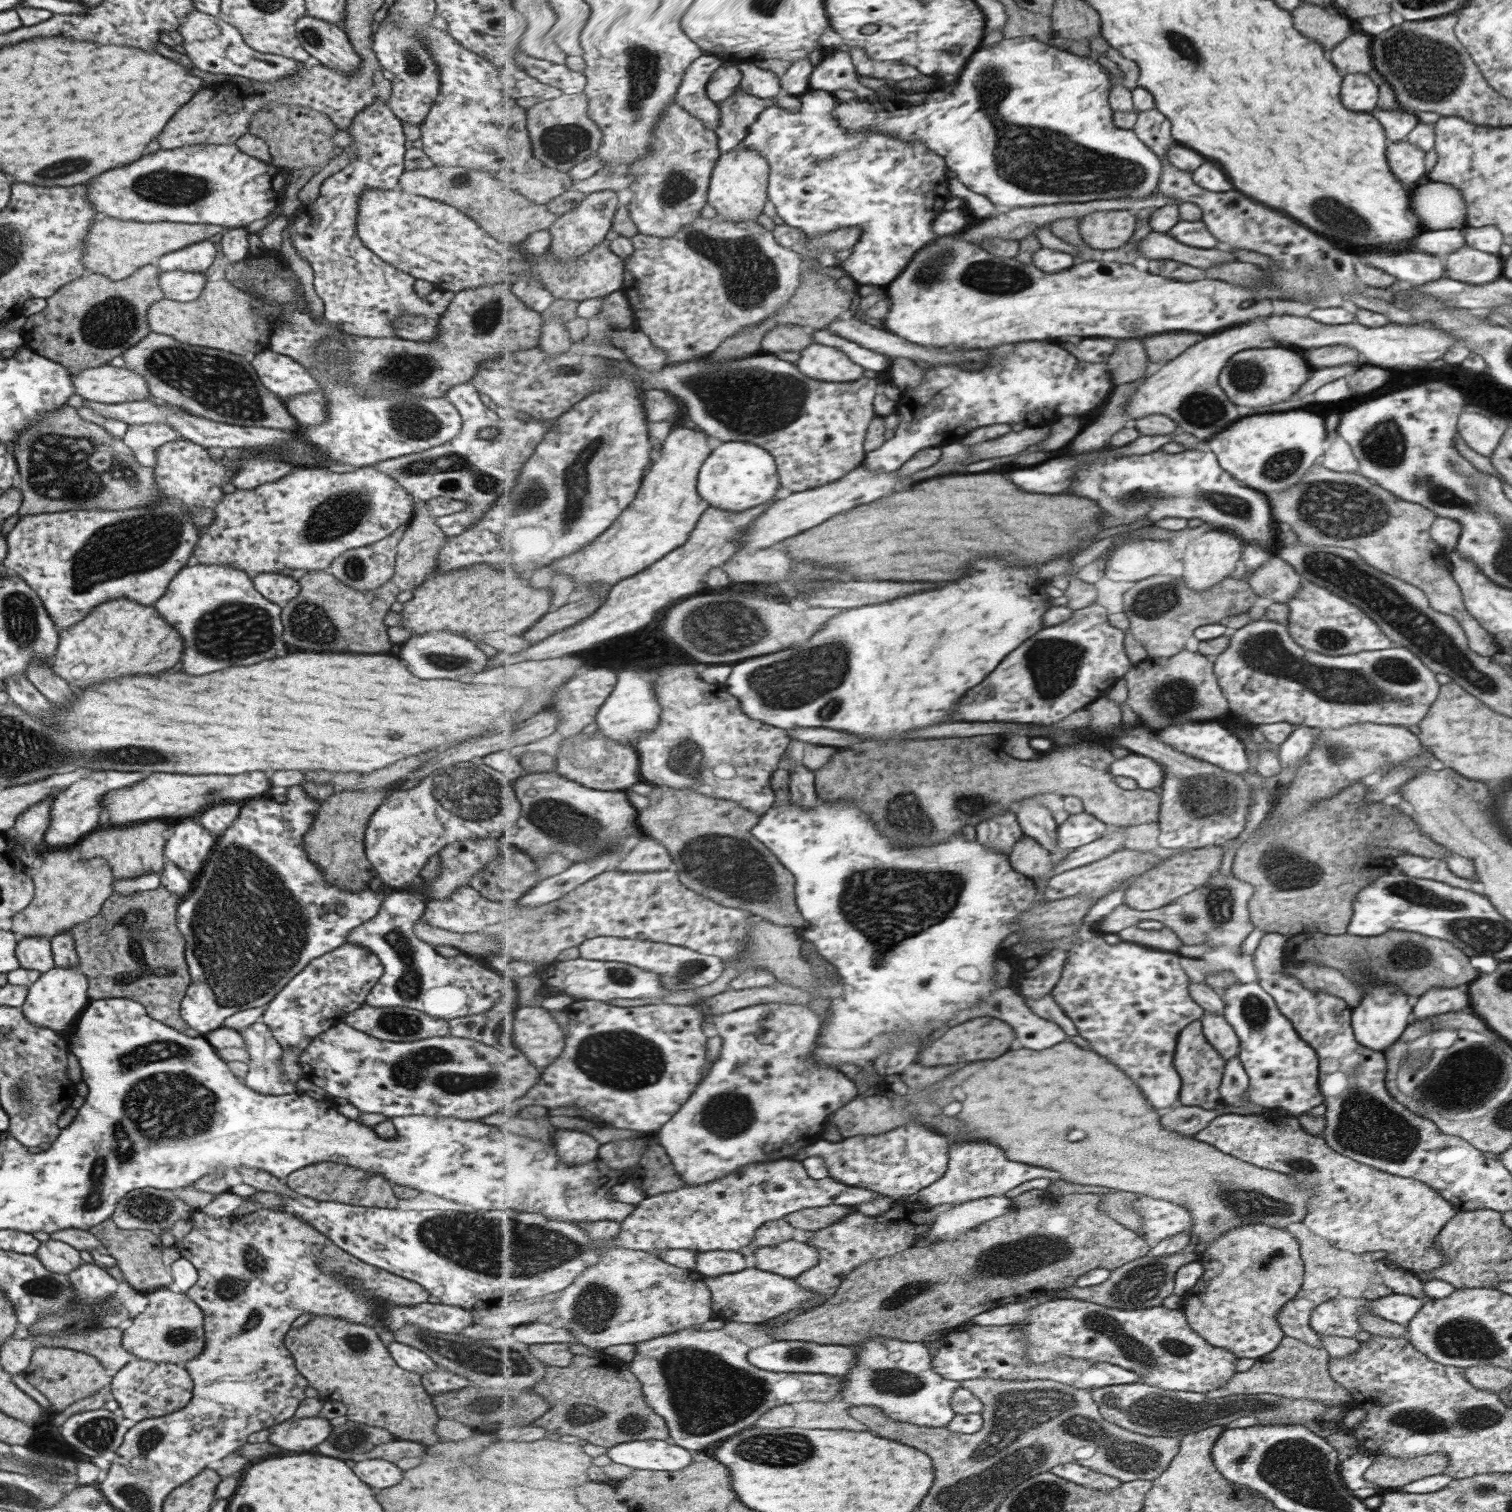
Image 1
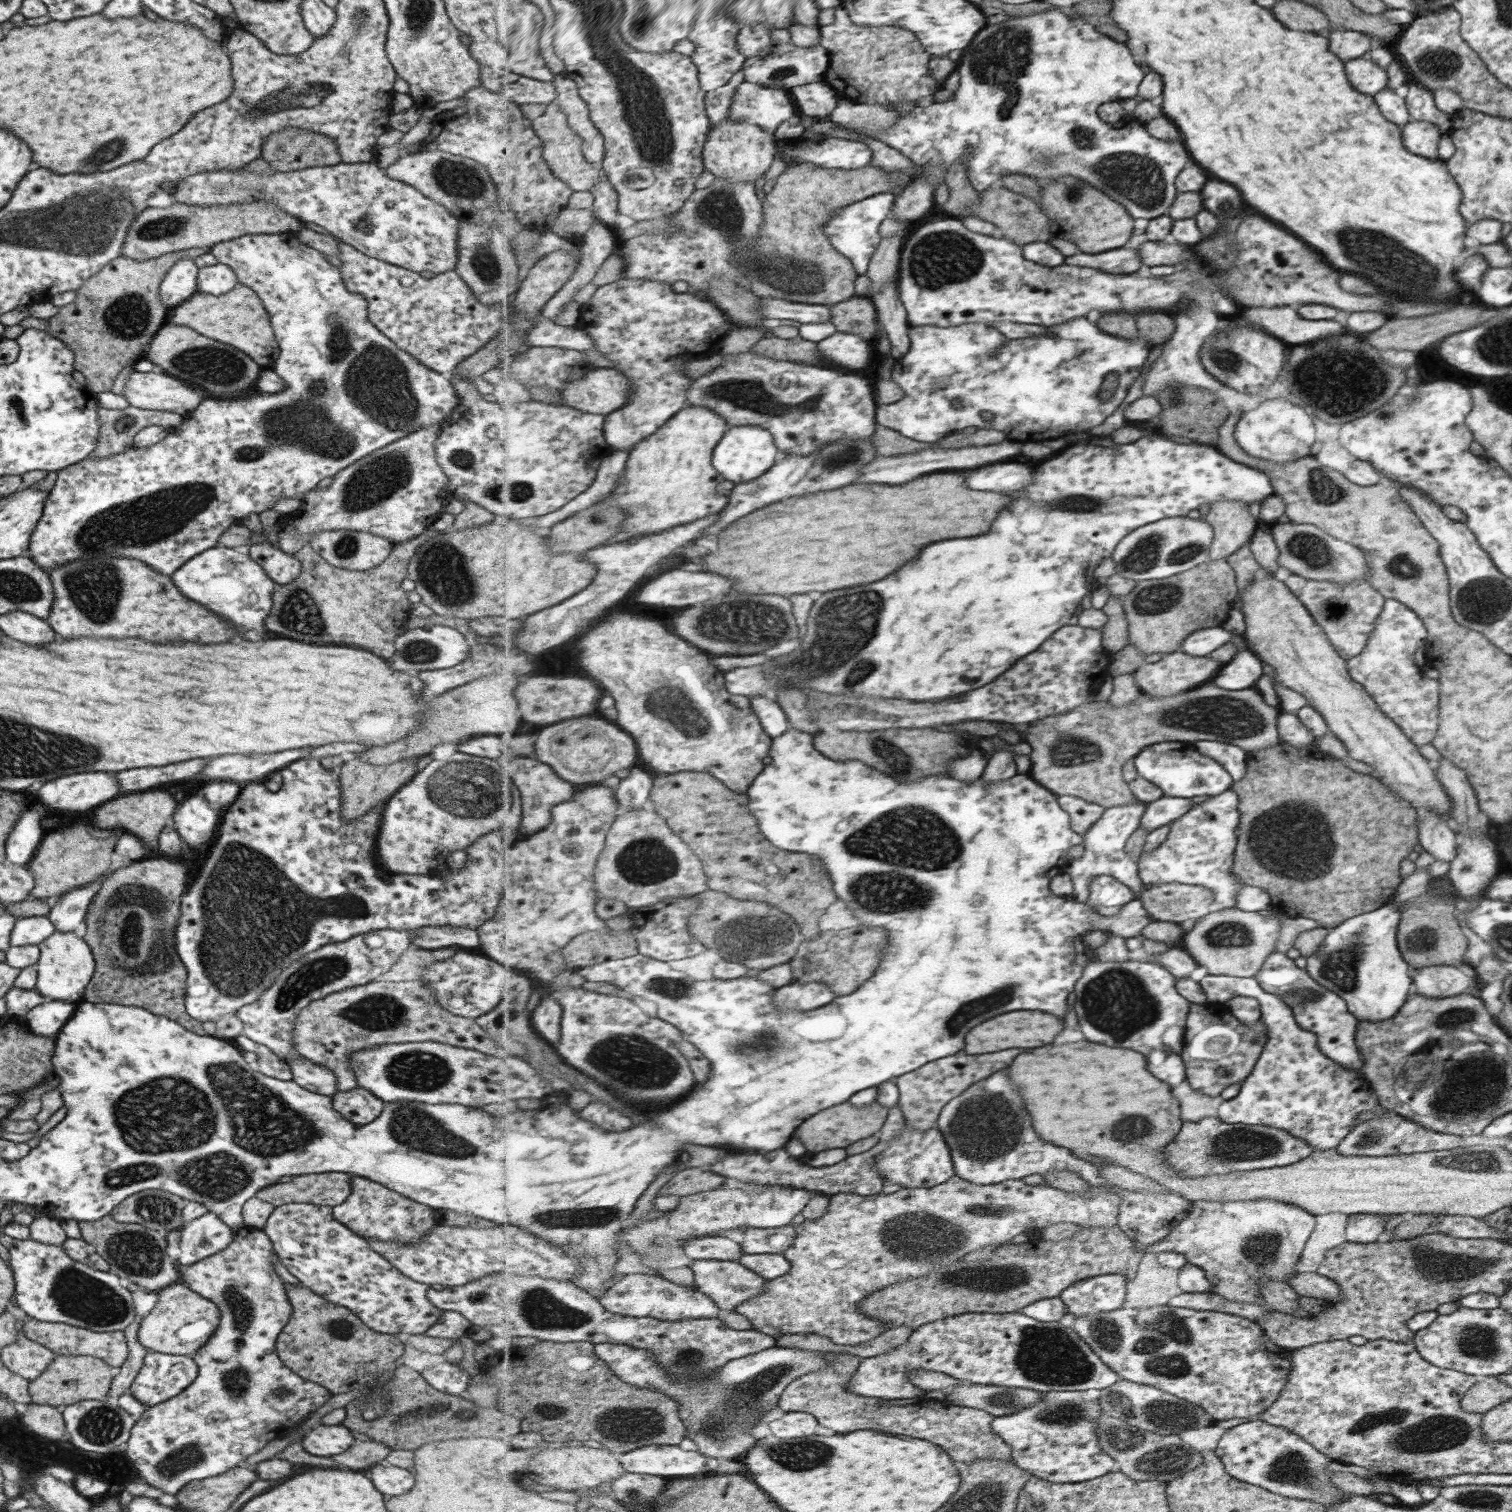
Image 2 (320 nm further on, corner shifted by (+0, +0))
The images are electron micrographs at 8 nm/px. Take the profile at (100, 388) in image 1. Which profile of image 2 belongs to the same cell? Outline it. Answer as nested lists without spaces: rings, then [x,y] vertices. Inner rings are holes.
[[[131,371],[123,387],[124,399],[133,408],[175,412],[184,415],[194,410],[206,396],[182,380],[163,372]]]

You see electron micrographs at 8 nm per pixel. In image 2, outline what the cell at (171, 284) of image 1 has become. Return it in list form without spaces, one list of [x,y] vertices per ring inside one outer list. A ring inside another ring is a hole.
[[[220,263],[197,270],[196,292],[219,296],[228,293],[237,283],[233,270]]]

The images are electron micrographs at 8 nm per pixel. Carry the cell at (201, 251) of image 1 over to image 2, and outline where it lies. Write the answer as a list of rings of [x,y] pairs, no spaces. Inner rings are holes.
[[[181,258],[173,263],[159,285],[159,298],[169,311],[196,292],[197,265],[193,258]]]

